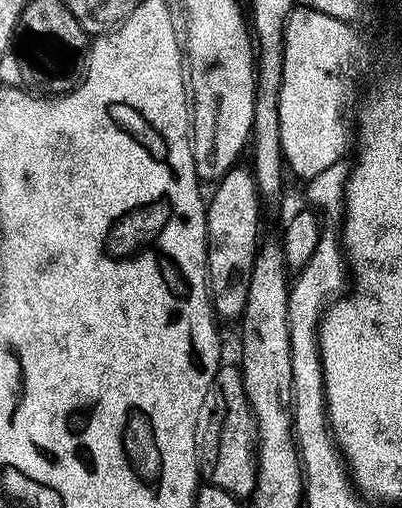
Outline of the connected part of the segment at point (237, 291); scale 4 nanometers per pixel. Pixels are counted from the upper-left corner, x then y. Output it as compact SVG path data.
M237 164L227 170L215 183L212 199L206 202L208 215L208 292L212 295L212 308L217 315L244 312L250 272L254 268L260 238L260 210L262 199L256 191L256 177L251 169Z

